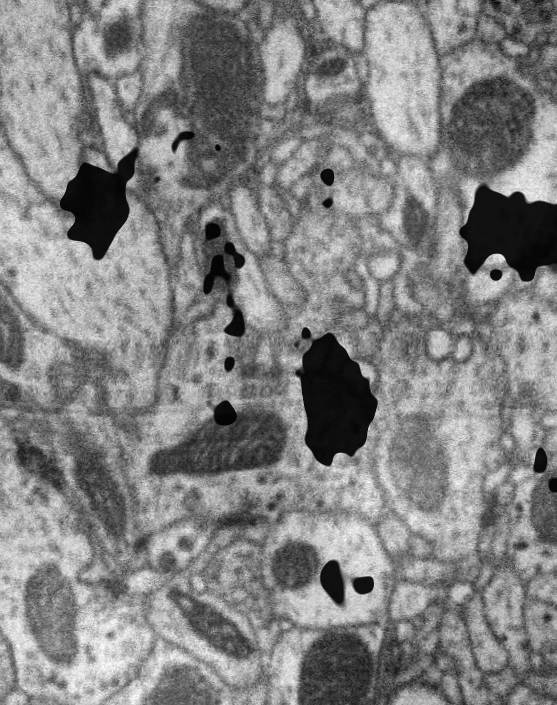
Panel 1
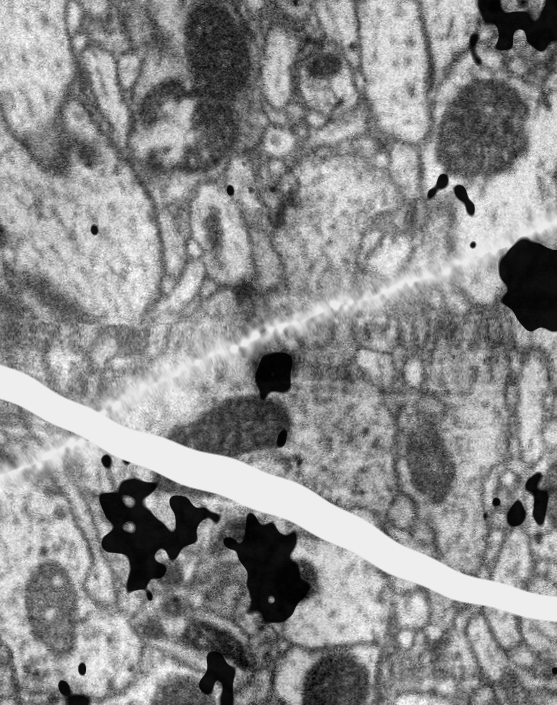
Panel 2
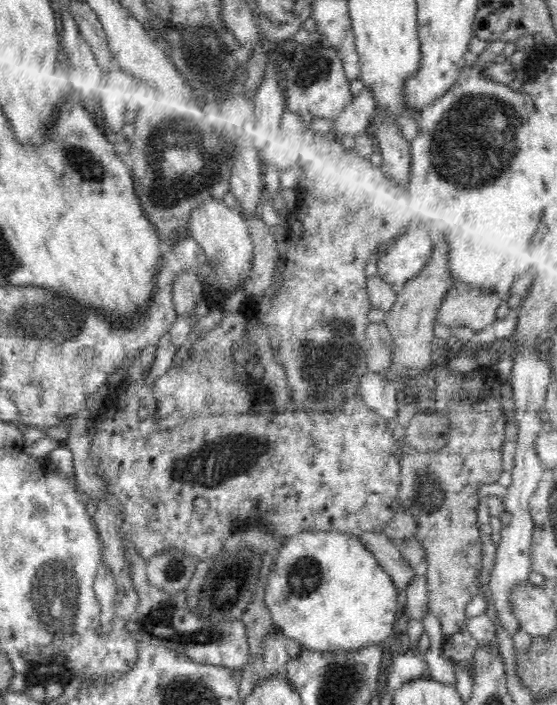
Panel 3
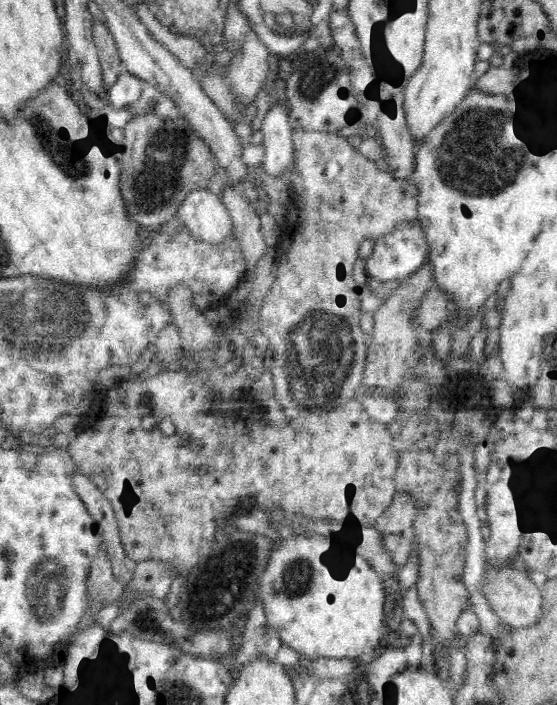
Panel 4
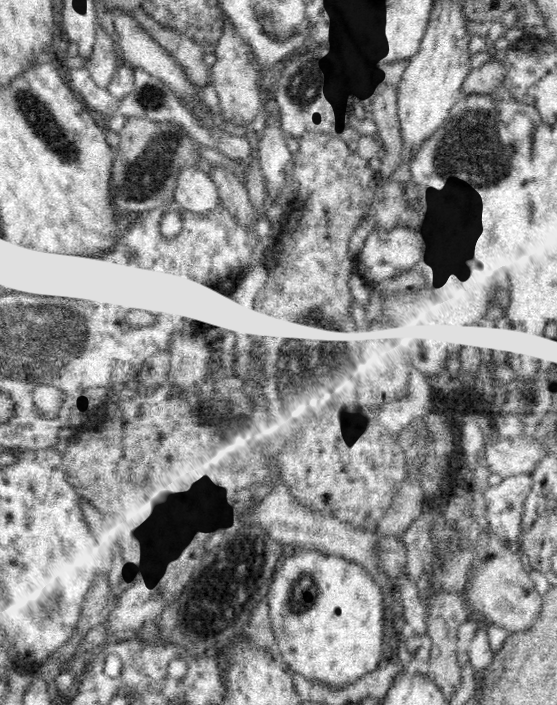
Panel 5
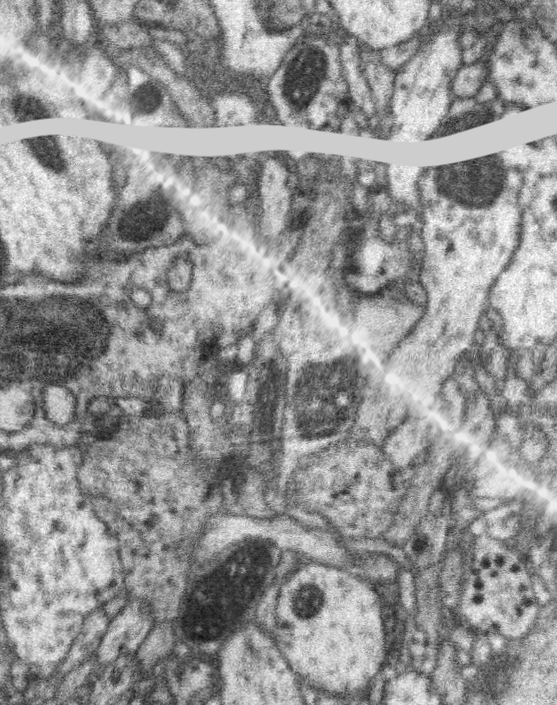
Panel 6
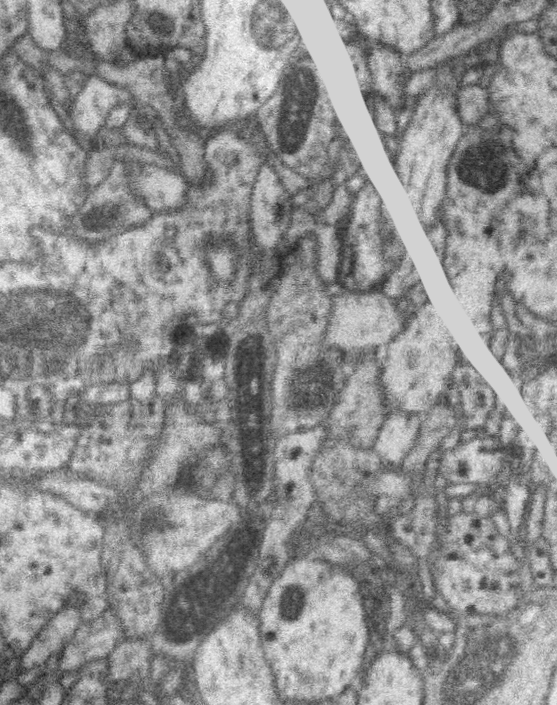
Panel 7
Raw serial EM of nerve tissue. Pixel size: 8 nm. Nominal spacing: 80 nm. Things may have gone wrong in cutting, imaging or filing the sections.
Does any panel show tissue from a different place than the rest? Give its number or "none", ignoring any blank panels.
none

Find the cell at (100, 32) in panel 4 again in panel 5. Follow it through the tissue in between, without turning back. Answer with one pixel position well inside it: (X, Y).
(102, 65)

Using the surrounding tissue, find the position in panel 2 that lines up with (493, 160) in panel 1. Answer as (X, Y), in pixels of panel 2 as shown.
(491, 152)

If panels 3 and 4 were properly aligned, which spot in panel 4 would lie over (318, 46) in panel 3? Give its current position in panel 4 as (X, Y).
(326, 50)

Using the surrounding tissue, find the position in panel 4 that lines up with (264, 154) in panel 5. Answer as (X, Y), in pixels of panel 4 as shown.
(268, 161)

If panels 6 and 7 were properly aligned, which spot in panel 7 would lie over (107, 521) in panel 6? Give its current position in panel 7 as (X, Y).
(90, 509)

